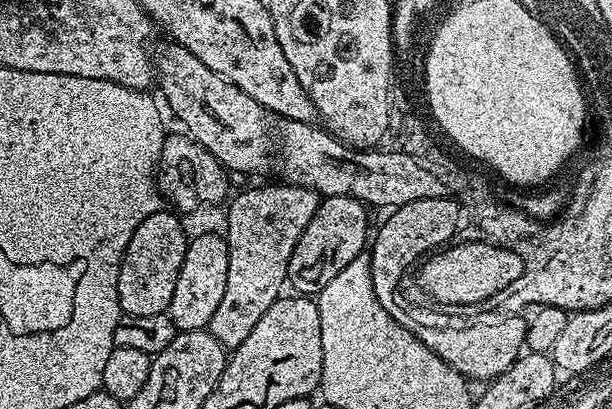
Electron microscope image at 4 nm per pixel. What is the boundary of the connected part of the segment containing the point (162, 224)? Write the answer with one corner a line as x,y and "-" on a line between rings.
159,210
143,218
143,222
135,226
135,234
131,234
131,242
127,242
125,247
119,270
119,302
124,315
142,316
169,310
171,294
175,294
175,282
179,282
179,270
183,270
183,258
187,254
190,237
185,236
180,218
165,211

